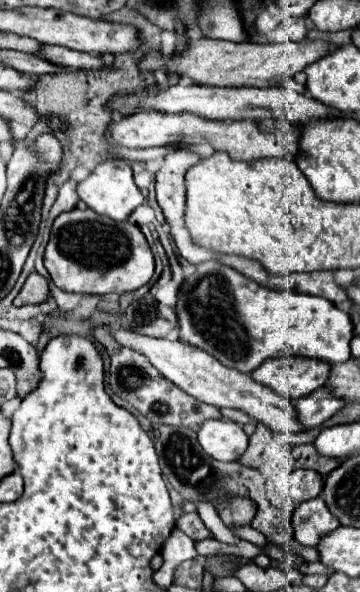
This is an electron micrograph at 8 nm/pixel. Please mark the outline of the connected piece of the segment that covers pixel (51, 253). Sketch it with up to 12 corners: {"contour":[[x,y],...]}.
{"contour":[[90,208],[54,220],[58,288],[124,294],[154,274],[136,224]]}

